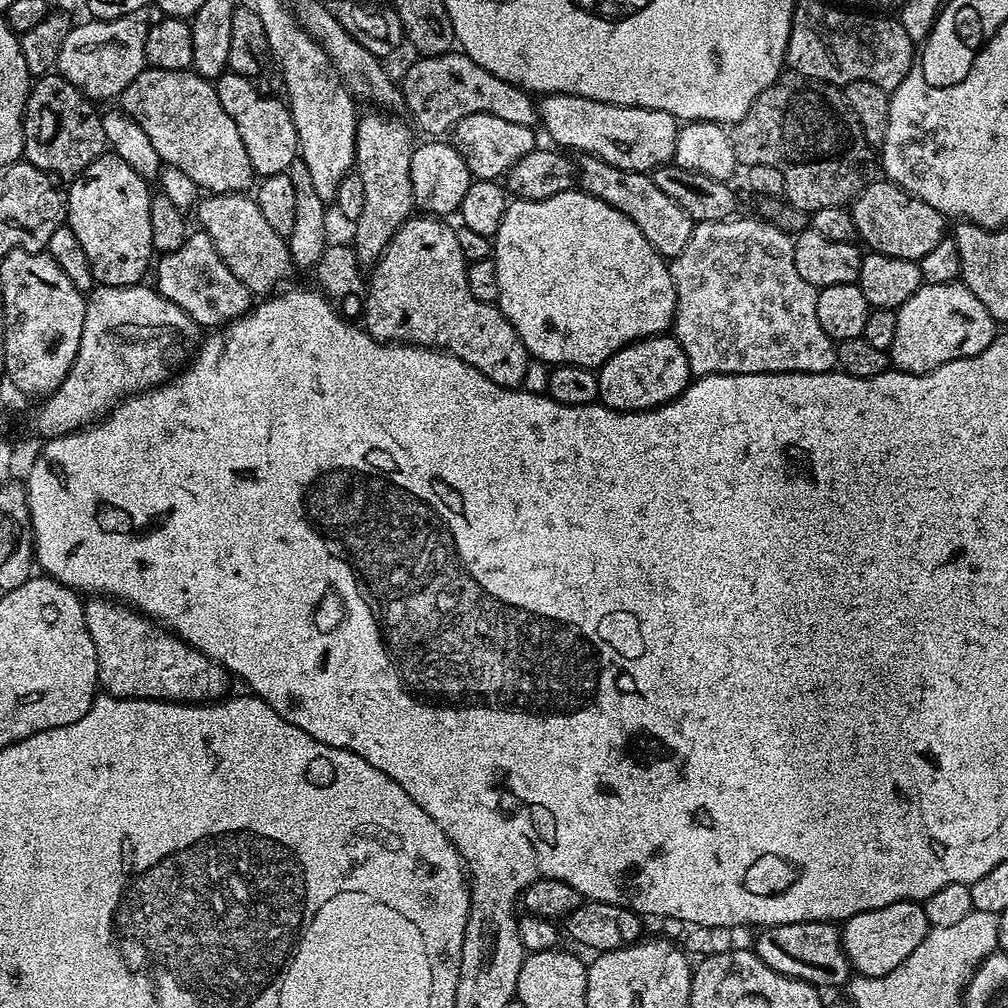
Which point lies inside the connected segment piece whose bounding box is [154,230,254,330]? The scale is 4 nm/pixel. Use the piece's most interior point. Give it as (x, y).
(194, 277)

